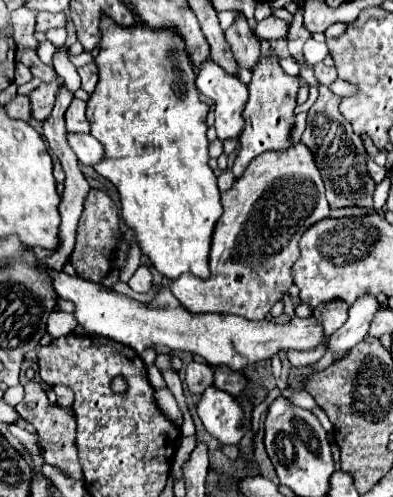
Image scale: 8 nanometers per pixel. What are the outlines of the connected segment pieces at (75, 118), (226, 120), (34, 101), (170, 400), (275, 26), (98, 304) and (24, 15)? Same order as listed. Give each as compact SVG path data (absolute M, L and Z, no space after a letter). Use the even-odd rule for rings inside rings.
M73 98L71 106L67 108L67 114L65 114L67 132L73 132L73 134L89 134L89 122L85 118L85 108L87 108L85 102L81 102L79 98Z
M209 58L197 72L197 88L215 102L215 128L219 140L237 138L243 130L241 112L249 98L247 86Z
M63 78L55 80L55 82L43 82L39 88L35 88L29 98L31 98L31 112L35 120L45 120L55 104L57 98L57 88L63 86Z
M163 388L163 390L155 390L155 396L157 396L157 406L161 408L161 412L163 412L173 424L181 426L183 414L181 414L181 410L177 408L177 402L175 402L175 398L171 396L171 392L169 392L167 388Z
M269 16L255 26L255 36L259 40L277 40L277 38L285 38L287 30L289 30L289 24L285 20Z
M45 268L53 282L53 290L59 298L71 300L75 304L75 320L77 326L85 328L87 334L105 336L119 344L133 348L141 354L145 348L151 346L169 346L171 350L191 352L195 356L203 356L211 366L225 364L231 370L243 370L247 364L267 360L279 350L309 350L317 344L325 344L327 336L321 324L311 318L293 318L287 324L275 324L271 320L245 320L233 314L217 316L193 316L193 312L185 312L181 304L173 298L173 294L163 288L151 302L137 302L129 296L115 292L113 288L105 288L103 284L95 284L83 280L79 276L69 276L65 272L53 272Z
M17 8L11 12L13 18L13 40L17 46L25 46L31 50L39 48L39 42L35 38L35 16L37 12L27 8Z

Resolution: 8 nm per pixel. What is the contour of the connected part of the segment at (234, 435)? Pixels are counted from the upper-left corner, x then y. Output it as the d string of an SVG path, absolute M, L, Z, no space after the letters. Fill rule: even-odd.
M209 386L201 394L197 414L205 430L223 444L237 444L245 434L239 402L215 386Z

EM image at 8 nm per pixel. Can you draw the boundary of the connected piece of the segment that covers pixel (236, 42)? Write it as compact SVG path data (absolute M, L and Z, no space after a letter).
M237 12L235 22L225 30L225 38L231 44L231 52L241 66L253 68L253 64L257 64L259 40L249 30L249 24L247 24L247 18L243 12Z

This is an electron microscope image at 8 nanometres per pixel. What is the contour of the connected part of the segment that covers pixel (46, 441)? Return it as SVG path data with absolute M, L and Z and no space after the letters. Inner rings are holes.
M27 382L25 384L25 398L23 398L23 402L17 404L17 412L23 420L33 424L35 432L39 434L41 446L45 448L45 454L43 454L45 462L61 468L73 480L83 480L83 472L81 472L79 458L77 458L76 420L73 410L67 410L61 406L51 406L47 400L47 394L41 390L39 382Z

